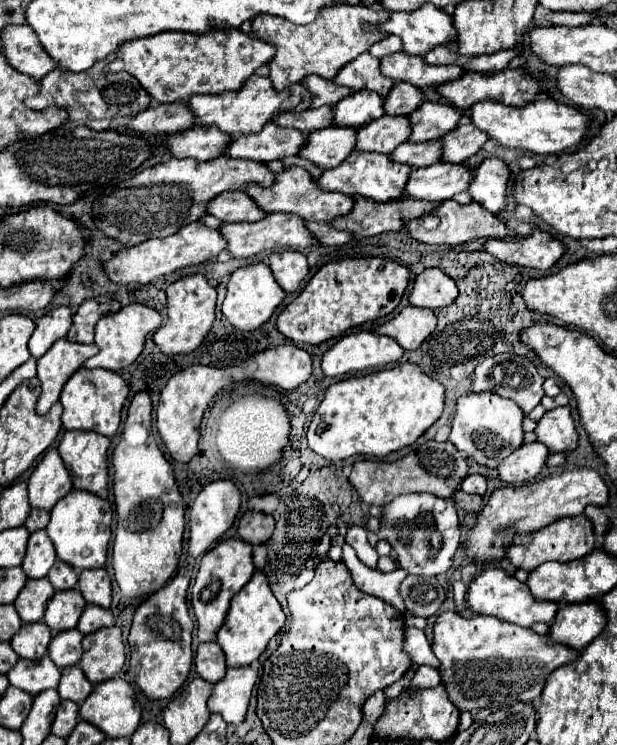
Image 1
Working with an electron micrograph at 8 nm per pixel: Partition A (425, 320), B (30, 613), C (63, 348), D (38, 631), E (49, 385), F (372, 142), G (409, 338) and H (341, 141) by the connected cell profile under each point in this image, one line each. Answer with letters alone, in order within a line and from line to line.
A G
B
C E
D
F
H

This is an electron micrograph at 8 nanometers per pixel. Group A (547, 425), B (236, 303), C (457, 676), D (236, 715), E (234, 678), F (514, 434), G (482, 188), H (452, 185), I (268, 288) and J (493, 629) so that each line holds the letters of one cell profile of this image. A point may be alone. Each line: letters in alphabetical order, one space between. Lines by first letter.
A
B I
C J
D E
F
G
H

